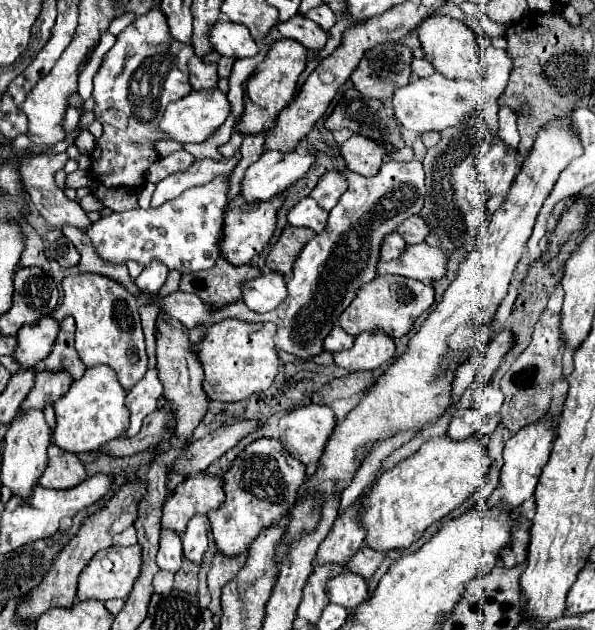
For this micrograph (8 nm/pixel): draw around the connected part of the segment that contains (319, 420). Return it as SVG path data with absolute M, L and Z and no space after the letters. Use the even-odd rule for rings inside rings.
M298 407L280 419L280 443L304 465L316 465L324 451L324 441L330 437L334 425L336 419L330 407Z

